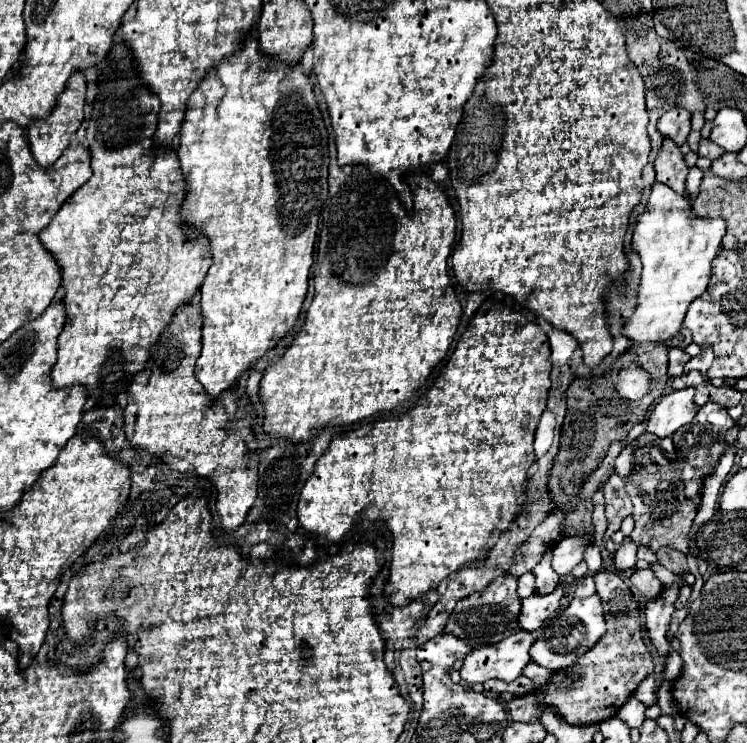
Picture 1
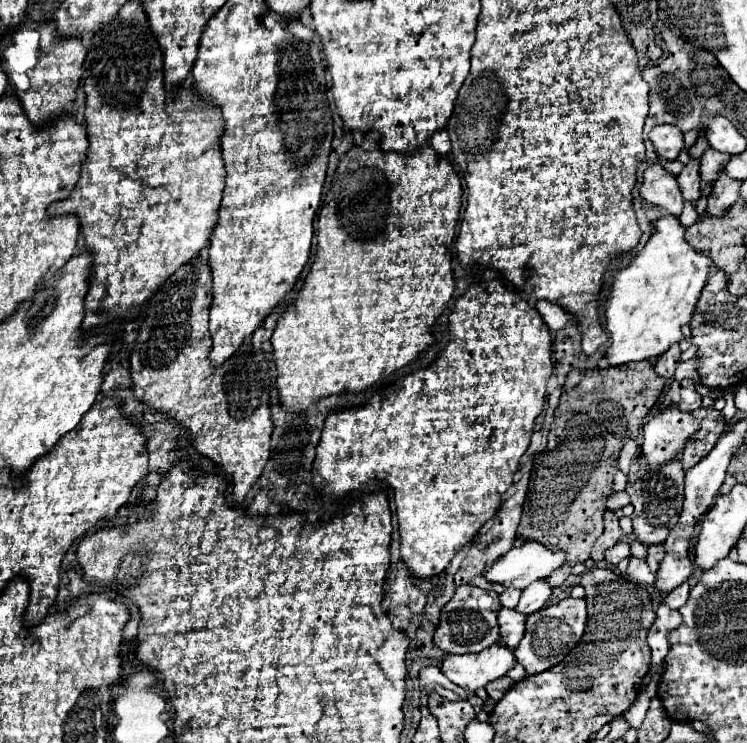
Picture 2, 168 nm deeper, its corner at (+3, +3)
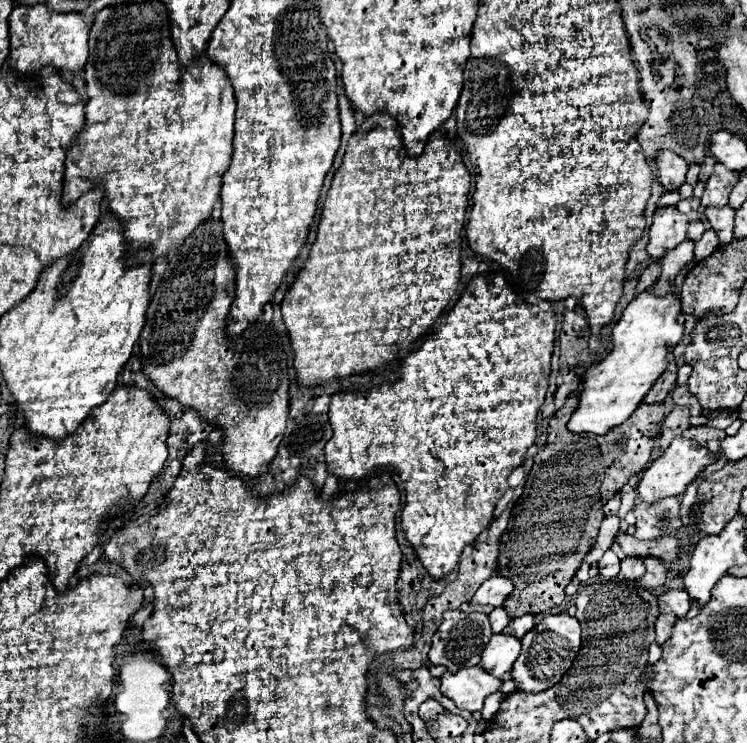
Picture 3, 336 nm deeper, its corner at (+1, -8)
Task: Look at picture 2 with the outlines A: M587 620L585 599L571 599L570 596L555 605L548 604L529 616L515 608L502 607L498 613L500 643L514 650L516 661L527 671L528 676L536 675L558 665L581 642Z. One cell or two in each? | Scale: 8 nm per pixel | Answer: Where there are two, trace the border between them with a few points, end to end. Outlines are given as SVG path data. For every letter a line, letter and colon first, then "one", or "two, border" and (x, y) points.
A: two, border (527, 616), (524, 633), (514, 650)

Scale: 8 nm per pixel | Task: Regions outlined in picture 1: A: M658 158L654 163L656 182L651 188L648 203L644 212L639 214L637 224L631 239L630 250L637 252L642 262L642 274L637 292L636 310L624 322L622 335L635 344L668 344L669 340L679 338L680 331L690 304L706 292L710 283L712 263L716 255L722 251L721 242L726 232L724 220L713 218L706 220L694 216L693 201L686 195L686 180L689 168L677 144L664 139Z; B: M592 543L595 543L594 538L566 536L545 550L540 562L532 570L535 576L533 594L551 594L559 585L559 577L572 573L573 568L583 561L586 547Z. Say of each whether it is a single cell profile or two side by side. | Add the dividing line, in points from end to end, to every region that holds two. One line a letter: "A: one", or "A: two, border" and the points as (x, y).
A: two, border (656, 181), (664, 183), (679, 194), (685, 194)
B: two, border (551, 548), (550, 565), (559, 576)

